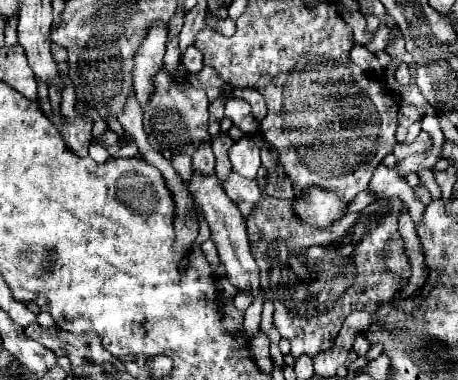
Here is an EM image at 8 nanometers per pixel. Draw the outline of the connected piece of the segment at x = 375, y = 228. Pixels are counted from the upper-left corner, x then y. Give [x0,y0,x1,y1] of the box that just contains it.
[247,196,403,358]

